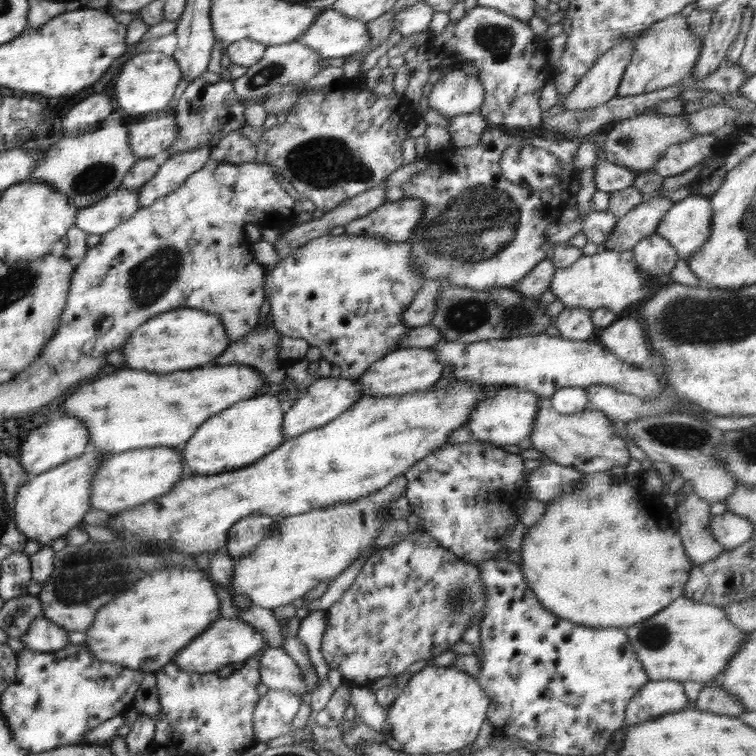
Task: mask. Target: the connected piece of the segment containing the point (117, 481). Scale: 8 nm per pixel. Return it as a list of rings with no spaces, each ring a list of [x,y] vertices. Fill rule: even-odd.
[[[152,447],[110,453],[90,480],[90,508],[119,513],[172,492],[185,478],[181,447]]]

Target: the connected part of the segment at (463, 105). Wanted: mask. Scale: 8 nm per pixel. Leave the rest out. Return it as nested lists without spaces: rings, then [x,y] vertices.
[[[448,66],[436,81],[428,96],[428,108],[446,117],[476,113],[484,102],[484,87],[474,76],[468,76],[457,66]]]

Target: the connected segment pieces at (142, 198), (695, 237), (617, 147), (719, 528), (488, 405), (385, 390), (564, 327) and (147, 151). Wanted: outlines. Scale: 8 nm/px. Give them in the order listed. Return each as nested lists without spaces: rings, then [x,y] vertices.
[[[202,145],[197,149],[182,151],[165,158],[151,180],[138,189],[138,205],[147,207],[159,198],[174,192],[189,175],[200,170],[210,160],[211,147]]]
[[[688,195],[672,204],[662,216],[655,232],[676,248],[680,258],[690,258],[698,252],[712,230],[712,203],[710,197]]]
[[[646,111],[635,117],[628,117],[619,123],[614,122],[611,131],[606,135],[604,154],[607,160],[628,167],[636,173],[650,171],[658,159],[662,158],[667,148],[694,137],[694,127],[684,119],[684,115],[667,116],[655,111]]]
[[[732,511],[712,516],[708,529],[716,541],[728,550],[748,542],[755,532],[754,523],[750,519]]]
[[[502,385],[488,392],[486,400],[476,408],[470,420],[464,424],[470,429],[470,440],[493,443],[497,447],[517,445],[526,440],[534,428],[534,420],[539,412],[538,395],[535,392],[522,390],[515,385]]]
[[[403,348],[386,354],[384,358],[376,360],[356,383],[360,383],[362,396],[383,397],[404,395],[430,389],[435,382],[442,378],[444,363],[438,359],[435,350],[431,348]]]
[[[565,308],[554,320],[554,326],[562,338],[588,341],[596,330],[592,316],[588,308]]]
[[[166,107],[166,114],[148,118],[144,121],[130,121],[128,126],[130,149],[140,159],[147,159],[156,154],[165,153],[178,138],[180,127],[176,123],[175,111]]]

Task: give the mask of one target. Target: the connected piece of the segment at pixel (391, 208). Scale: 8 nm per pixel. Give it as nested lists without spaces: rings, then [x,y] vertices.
[[[400,199],[384,203],[362,218],[344,226],[346,235],[368,233],[370,237],[382,237],[388,241],[408,241],[414,228],[420,224],[426,205],[422,199]]]

